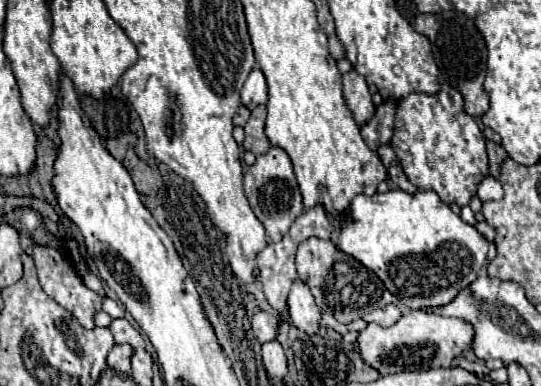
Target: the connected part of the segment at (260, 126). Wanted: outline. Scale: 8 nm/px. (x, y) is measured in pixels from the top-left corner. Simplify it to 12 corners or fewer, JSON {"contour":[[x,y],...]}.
{"contour":[[265,105],[251,111],[243,147],[263,155],[271,147],[265,135]]}

